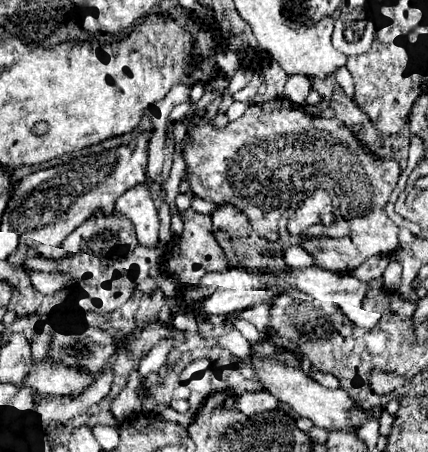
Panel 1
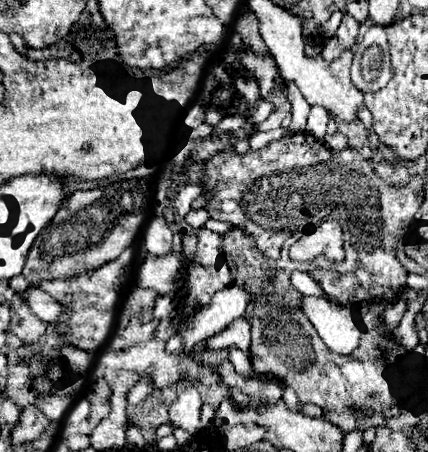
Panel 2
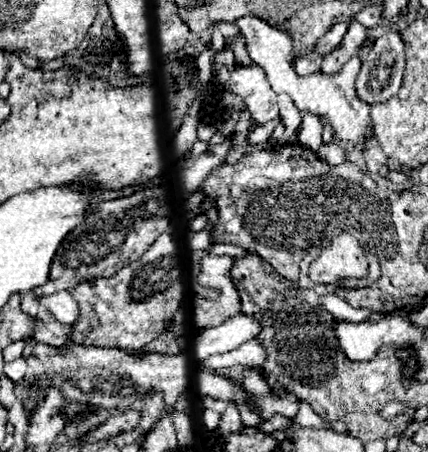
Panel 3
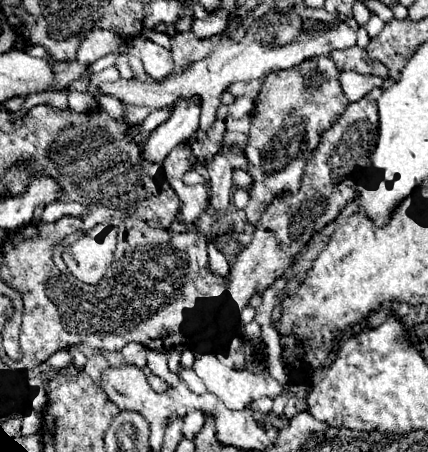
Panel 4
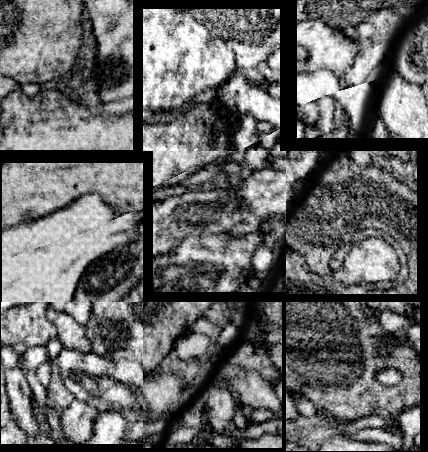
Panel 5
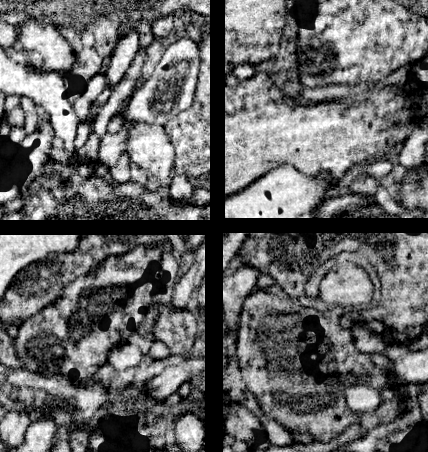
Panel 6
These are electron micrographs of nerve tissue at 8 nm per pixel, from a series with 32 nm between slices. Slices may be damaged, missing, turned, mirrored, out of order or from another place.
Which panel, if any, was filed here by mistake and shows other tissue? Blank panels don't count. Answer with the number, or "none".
none

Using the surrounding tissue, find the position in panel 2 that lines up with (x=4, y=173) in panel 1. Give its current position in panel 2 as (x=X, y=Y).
(x=48, y=189)

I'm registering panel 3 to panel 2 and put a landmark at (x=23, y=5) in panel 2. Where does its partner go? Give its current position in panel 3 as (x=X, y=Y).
(x=33, y=16)

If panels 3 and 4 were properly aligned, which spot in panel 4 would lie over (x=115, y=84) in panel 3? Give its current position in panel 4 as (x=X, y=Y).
(x=396, y=307)

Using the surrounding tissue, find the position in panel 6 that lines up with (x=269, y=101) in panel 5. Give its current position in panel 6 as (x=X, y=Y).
(x=22, y=75)

